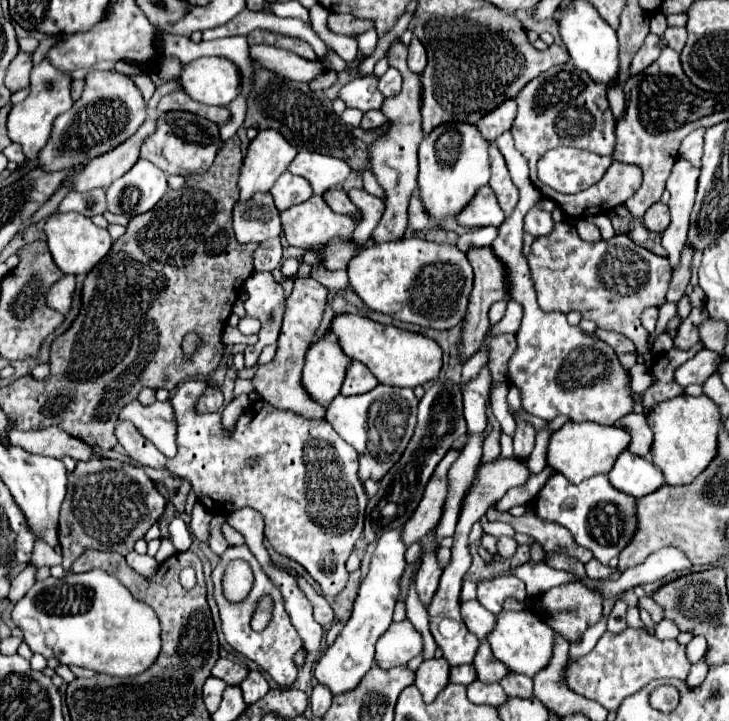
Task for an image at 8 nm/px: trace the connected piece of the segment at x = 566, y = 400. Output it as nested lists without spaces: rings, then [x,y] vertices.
[[[504,132],[496,140],[500,152],[506,158],[512,182],[520,190],[520,200],[512,216],[508,216],[502,226],[498,228],[498,236],[492,242],[492,252],[506,270],[506,286],[508,298],[518,302],[524,310],[522,326],[516,334],[518,348],[510,358],[510,372],[508,380],[522,390],[522,406],[532,416],[542,420],[554,420],[556,416],[564,414],[570,416],[574,422],[598,422],[598,424],[614,424],[618,418],[628,414],[636,400],[628,388],[628,372],[618,364],[614,350],[580,330],[580,326],[570,326],[566,322],[566,314],[562,312],[544,312],[536,302],[536,290],[530,276],[530,266],[526,256],[522,254],[522,226],[524,216],[538,200],[540,192],[528,178],[528,164],[526,158],[514,148],[510,132]]]

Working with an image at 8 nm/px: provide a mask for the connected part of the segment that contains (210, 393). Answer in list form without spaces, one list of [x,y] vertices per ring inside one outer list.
[[[208,386],[208,388],[204,390],[204,394],[198,398],[196,412],[218,412],[218,410],[222,408],[222,404],[224,404],[222,390]]]

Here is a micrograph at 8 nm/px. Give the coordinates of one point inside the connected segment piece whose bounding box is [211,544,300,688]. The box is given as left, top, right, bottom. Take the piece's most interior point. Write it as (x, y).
(273, 650)

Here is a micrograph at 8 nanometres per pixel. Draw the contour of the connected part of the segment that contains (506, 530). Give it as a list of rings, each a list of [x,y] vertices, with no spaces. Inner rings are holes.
[[[485,516],[479,522],[484,532],[495,537],[502,535],[513,537],[515,535],[515,530],[502,522],[489,522]]]

